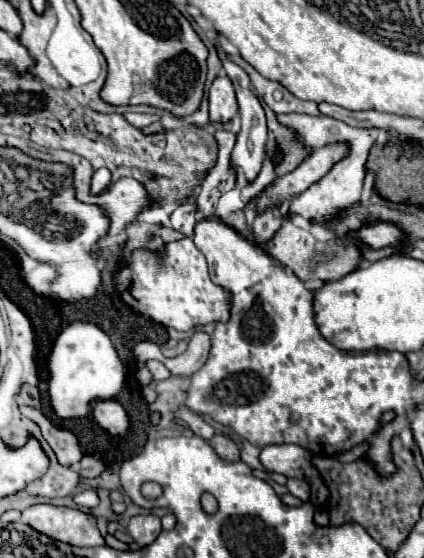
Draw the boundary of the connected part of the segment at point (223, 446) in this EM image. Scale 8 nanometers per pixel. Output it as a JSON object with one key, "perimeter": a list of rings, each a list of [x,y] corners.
{"perimeter":[[[214,436],[212,440],[210,440],[210,446],[218,452],[218,456],[224,456],[224,458],[228,458],[228,456],[240,456],[240,450],[238,450],[238,446],[230,440],[230,438],[226,438],[226,436]]]}

